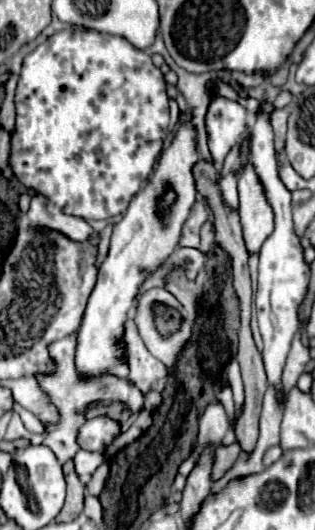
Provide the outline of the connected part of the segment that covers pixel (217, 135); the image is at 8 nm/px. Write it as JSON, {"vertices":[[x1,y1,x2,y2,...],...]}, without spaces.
{"vertices":[[213,96,207,108,207,146,213,156,213,162,221,168,229,150,239,142,245,132,247,110,233,100,223,96]]}

